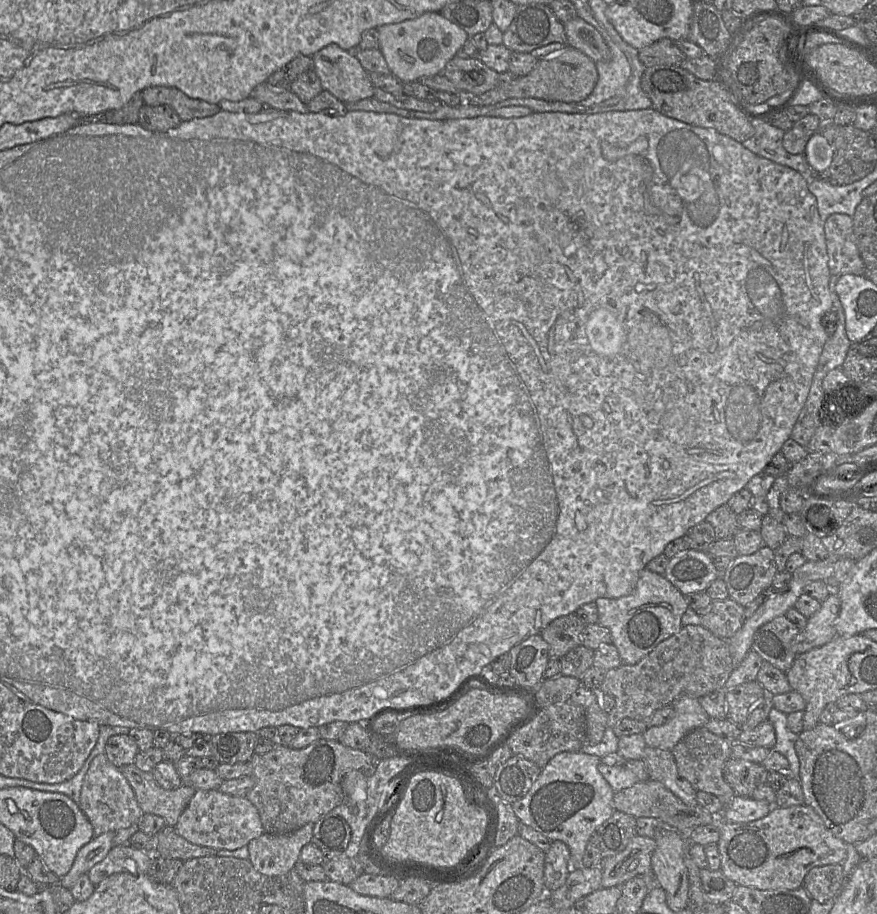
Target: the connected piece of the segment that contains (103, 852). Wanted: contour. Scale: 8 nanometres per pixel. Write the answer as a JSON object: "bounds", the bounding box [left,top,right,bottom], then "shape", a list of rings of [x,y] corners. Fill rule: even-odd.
{"bounds":[59,831,114,890],"shape":[[[108,831],[99,836],[94,836],[92,840],[81,847],[69,873],[60,877],[59,884],[70,890],[81,875],[87,874],[94,865],[106,857],[113,847],[114,836],[114,831]]]}

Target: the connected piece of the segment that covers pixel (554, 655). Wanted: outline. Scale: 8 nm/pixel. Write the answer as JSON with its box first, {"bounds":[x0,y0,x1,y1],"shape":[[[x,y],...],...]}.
{"bounds":[536,614,585,659],"shape":[[[569,614],[555,619],[542,631],[541,634],[536,635],[541,635],[548,643],[550,659],[561,659],[574,648],[581,646],[581,632],[583,631],[584,627],[585,623],[579,619],[576,614]]]}

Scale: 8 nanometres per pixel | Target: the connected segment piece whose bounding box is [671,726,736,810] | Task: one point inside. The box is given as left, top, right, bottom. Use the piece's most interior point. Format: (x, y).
(700, 756)

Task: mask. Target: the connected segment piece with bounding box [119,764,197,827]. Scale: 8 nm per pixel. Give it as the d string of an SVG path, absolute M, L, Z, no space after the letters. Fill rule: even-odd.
M134 764L119 769L132 787L142 812L162 816L172 827L197 790L184 784L171 790L164 789L156 782L152 772L144 772Z

